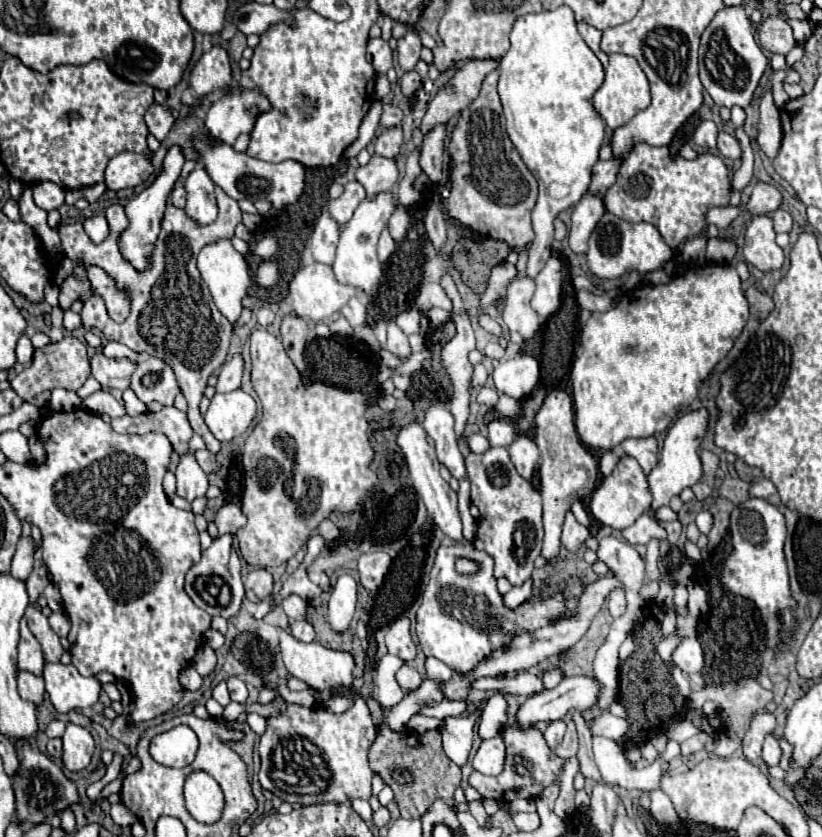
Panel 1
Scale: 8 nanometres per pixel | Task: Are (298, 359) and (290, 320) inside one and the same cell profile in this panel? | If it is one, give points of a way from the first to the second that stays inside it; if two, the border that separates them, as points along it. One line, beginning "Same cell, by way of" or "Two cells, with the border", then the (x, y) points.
Same cell, by way of (298, 346)

